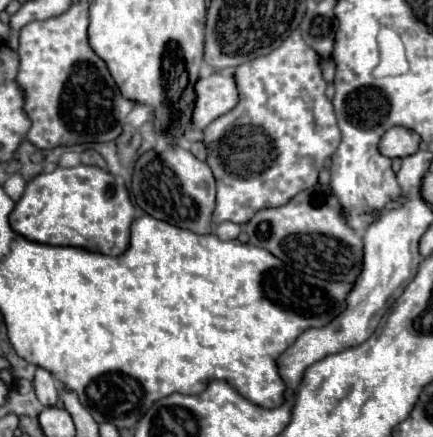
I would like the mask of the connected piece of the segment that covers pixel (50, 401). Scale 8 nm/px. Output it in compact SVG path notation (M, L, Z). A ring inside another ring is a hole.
M38 369L36 377L34 377L34 389L36 395L40 399L40 403L44 407L54 407L58 403L58 387L56 387L56 379L46 371L46 369Z

